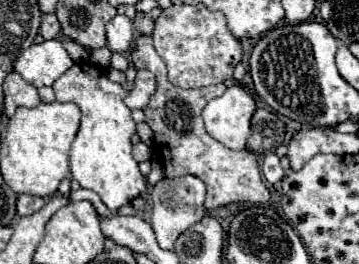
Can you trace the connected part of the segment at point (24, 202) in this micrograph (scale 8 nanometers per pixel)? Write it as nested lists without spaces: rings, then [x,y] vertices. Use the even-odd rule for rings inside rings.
[[[19,194],[17,196],[17,216],[29,216],[37,210],[41,210],[45,204],[43,198],[31,196],[31,194]]]

